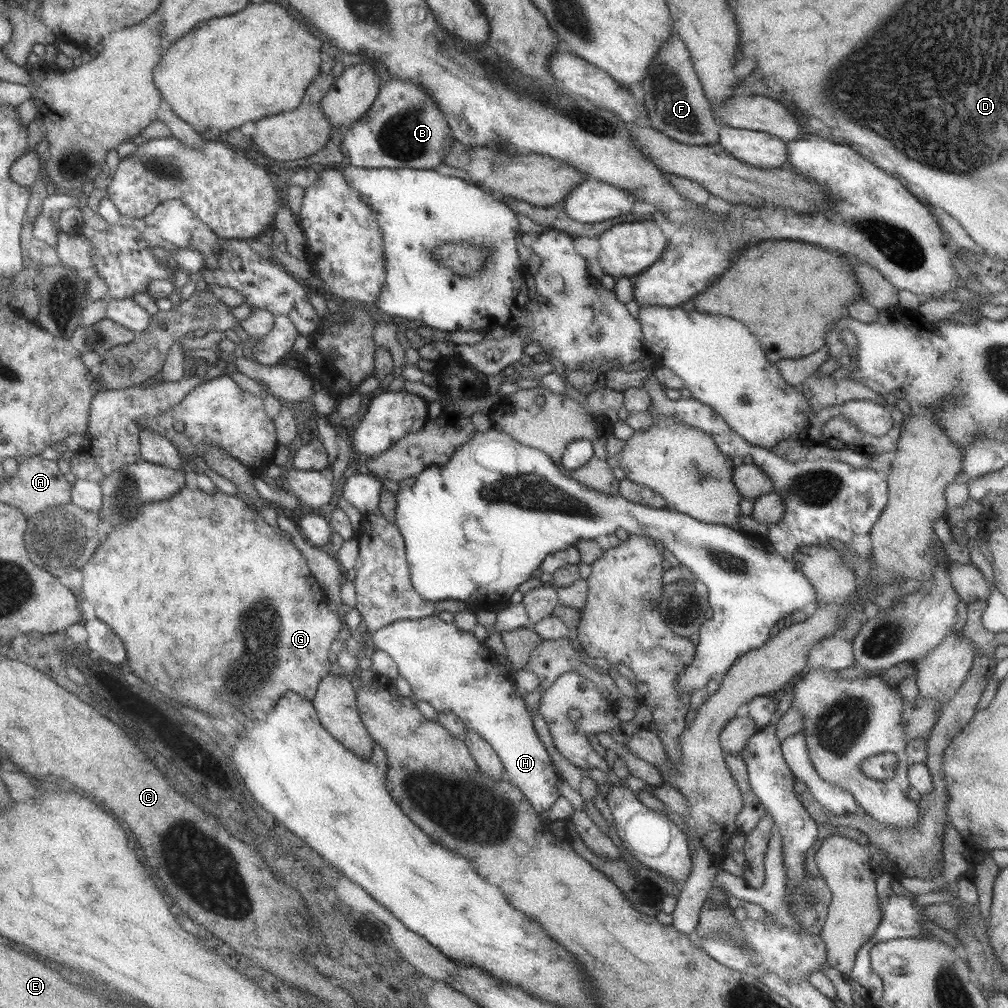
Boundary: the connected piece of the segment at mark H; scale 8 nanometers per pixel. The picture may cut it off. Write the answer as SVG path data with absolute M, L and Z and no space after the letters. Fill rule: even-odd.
M435 613L419 620L396 620L368 635L371 649L382 650L393 659L399 676L408 682L417 700L428 702L436 712L452 712L462 720L467 729L478 732L500 758L505 778L519 788L523 798L529 801L535 812L549 810L559 796L555 787L559 776L535 732L531 714L525 709L511 672L497 662L495 652L487 644L479 642L471 631L461 630L452 622L440 620Z

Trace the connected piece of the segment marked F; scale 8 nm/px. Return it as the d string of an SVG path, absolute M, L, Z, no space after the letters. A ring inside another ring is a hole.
M671 31L667 42L655 52L651 66L647 66L647 74L641 79L640 98L650 120L649 126L681 144L691 146L712 145L719 142L721 125L712 114L712 108L703 94L700 80L697 80L691 66L689 52L679 36ZM653 92L653 94L651 94Z

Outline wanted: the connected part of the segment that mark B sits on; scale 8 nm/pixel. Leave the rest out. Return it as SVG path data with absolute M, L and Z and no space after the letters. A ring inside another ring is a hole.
M390 78L384 83L367 112L350 126L350 130L343 130L339 150L344 158L344 164L361 168L437 168L443 162L443 156L451 148L453 136L451 129L441 115L437 103L433 101L427 91L411 83L407 79Z

